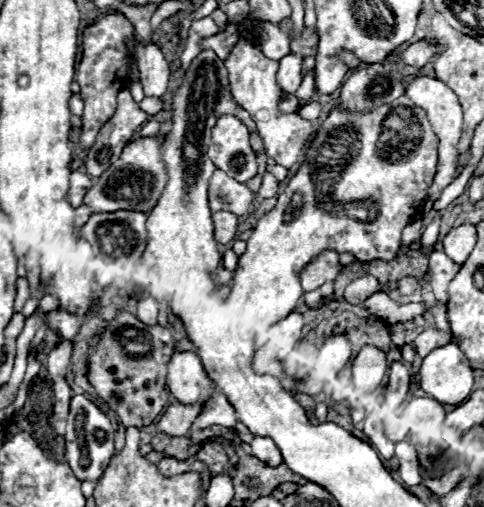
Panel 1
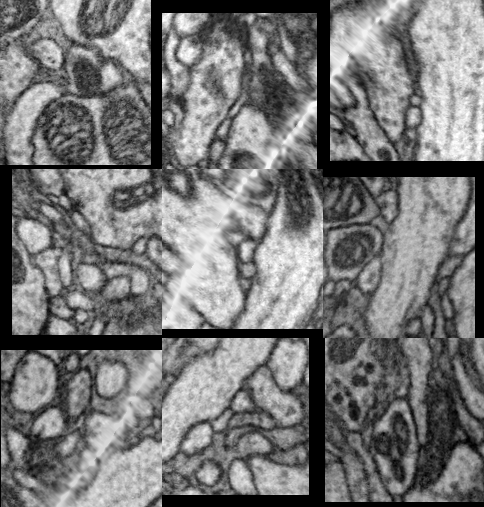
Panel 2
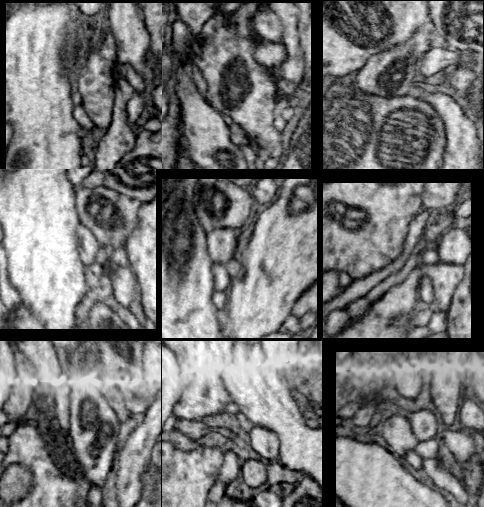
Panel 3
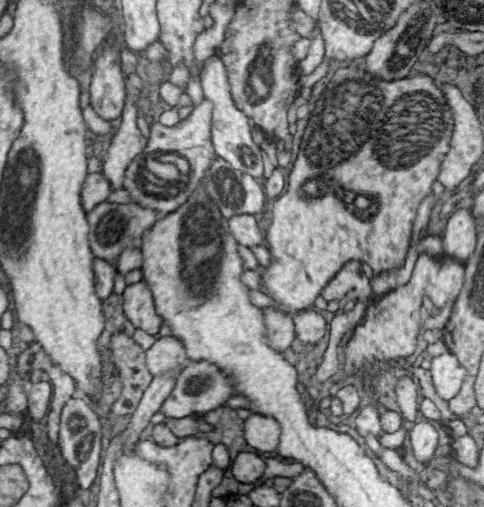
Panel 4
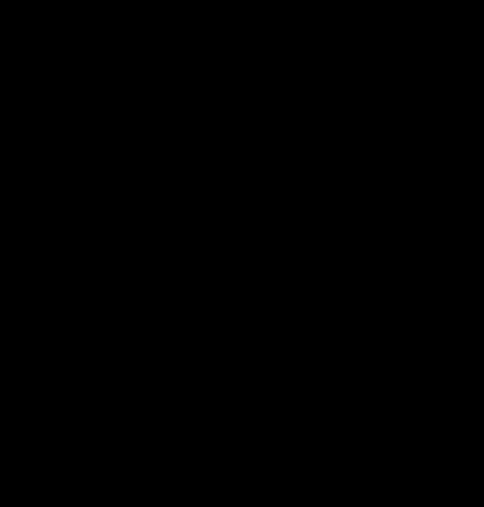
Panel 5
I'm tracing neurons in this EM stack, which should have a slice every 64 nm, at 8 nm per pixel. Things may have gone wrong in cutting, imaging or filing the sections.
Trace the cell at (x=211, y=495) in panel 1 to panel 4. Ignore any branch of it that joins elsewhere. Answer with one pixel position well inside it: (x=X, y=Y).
(x=220, y=456)

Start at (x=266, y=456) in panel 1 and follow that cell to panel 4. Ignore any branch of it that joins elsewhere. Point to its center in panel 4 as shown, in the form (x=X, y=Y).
(x=261, y=434)

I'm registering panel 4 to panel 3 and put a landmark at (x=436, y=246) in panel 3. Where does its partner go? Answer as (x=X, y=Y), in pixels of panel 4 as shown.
(x=441, y=236)

